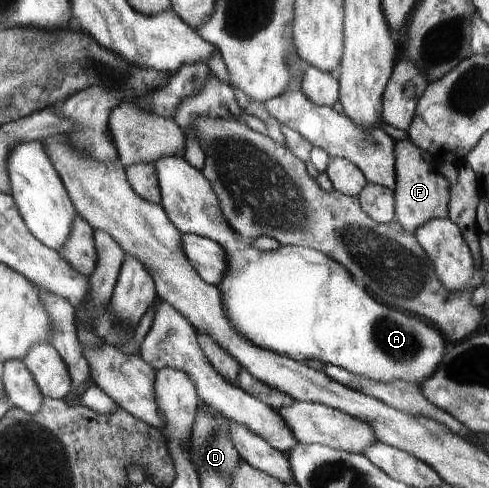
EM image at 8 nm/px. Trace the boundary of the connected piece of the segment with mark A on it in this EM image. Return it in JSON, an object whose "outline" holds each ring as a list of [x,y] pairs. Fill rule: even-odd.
{"outline":[[[164,157],[154,163],[154,166],[161,187],[160,205],[168,212],[174,226],[182,234],[190,233],[214,239],[228,252],[228,272],[217,290],[221,291],[230,320],[251,343],[298,361],[317,360],[342,366],[373,381],[403,380],[420,385],[438,370],[448,349],[432,324],[428,326],[416,315],[410,316],[410,313],[404,314],[404,311],[398,312],[394,308],[382,306],[382,303],[378,304],[374,297],[370,298],[364,288],[360,288],[352,280],[353,275],[345,266],[321,251],[298,245],[280,245],[273,251],[255,247],[250,239],[234,230],[222,214],[220,199],[210,186],[209,179],[184,157]]]}

